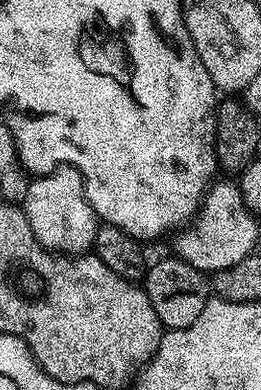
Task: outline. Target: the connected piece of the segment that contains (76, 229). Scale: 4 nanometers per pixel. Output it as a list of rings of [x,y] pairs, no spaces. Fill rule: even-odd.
[[[62,164],[53,167],[51,172],[29,179],[22,207],[30,222],[30,230],[34,230],[34,238],[38,238],[42,247],[57,254],[84,254],[91,249],[98,217],[88,204],[84,179],[77,168]]]

